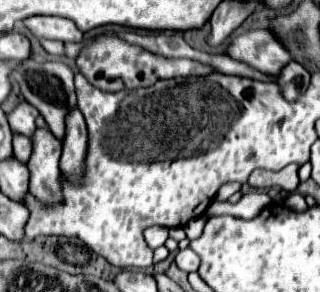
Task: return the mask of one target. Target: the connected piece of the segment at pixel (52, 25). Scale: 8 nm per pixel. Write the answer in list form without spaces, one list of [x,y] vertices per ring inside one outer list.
[[[29,16],[23,20],[29,32],[35,38],[49,38],[59,42],[81,42],[83,32],[75,26],[75,22],[59,16]]]

